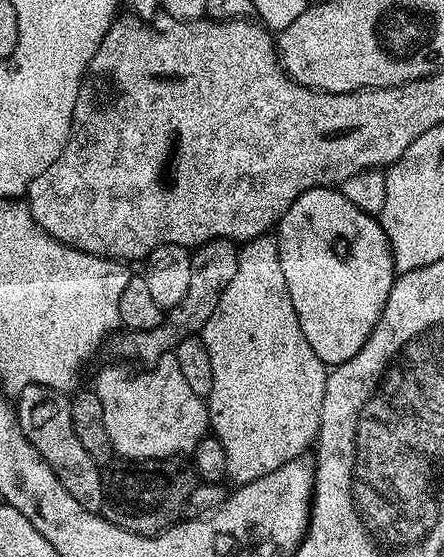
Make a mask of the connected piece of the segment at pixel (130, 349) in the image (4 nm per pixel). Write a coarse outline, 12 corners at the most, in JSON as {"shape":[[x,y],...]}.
{"shape":[[231,240],[192,252],[190,287],[154,330],[120,330],[106,348],[148,366],[203,333],[240,257]]}

